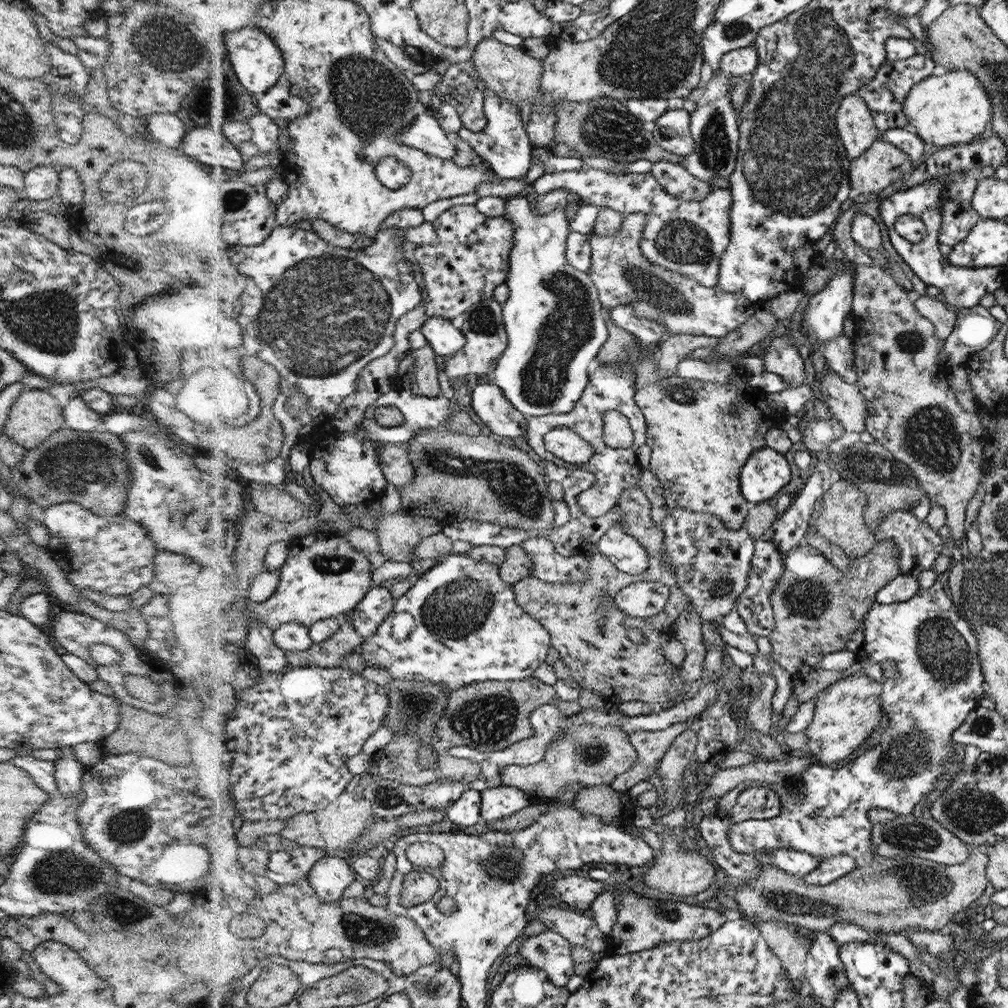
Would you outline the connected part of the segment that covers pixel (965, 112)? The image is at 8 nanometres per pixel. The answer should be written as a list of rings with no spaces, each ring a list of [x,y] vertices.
[[[952,70],[942,76],[929,76],[915,84],[906,96],[903,113],[907,116],[909,128],[925,142],[934,146],[952,146],[970,142],[986,130],[992,118],[992,100],[980,81],[968,70]]]

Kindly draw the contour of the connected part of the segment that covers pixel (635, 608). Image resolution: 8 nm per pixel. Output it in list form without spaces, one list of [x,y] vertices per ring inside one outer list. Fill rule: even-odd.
[[[640,581],[615,594],[615,606],[627,616],[648,618],[663,611],[669,587],[662,582]]]

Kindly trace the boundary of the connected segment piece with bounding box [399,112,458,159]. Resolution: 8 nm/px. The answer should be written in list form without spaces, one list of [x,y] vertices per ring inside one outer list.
[[[422,113],[399,138],[406,146],[413,146],[430,155],[445,159],[456,158],[458,148],[452,135],[442,126],[438,116]]]

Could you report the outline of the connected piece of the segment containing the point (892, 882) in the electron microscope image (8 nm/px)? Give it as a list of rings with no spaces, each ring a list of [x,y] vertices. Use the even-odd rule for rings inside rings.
[[[976,845],[966,863],[948,866],[919,857],[895,856],[886,858],[874,856],[870,865],[861,863],[842,878],[824,886],[808,884],[803,877],[784,872],[776,865],[765,864],[757,879],[746,881],[735,888],[734,900],[742,911],[742,917],[756,926],[778,920],[797,925],[801,930],[828,931],[838,922],[857,925],[866,931],[899,932],[911,927],[924,931],[940,931],[954,918],[956,913],[965,911],[972,902],[976,902],[981,894],[990,886],[987,879],[987,864],[990,862],[990,846]]]

